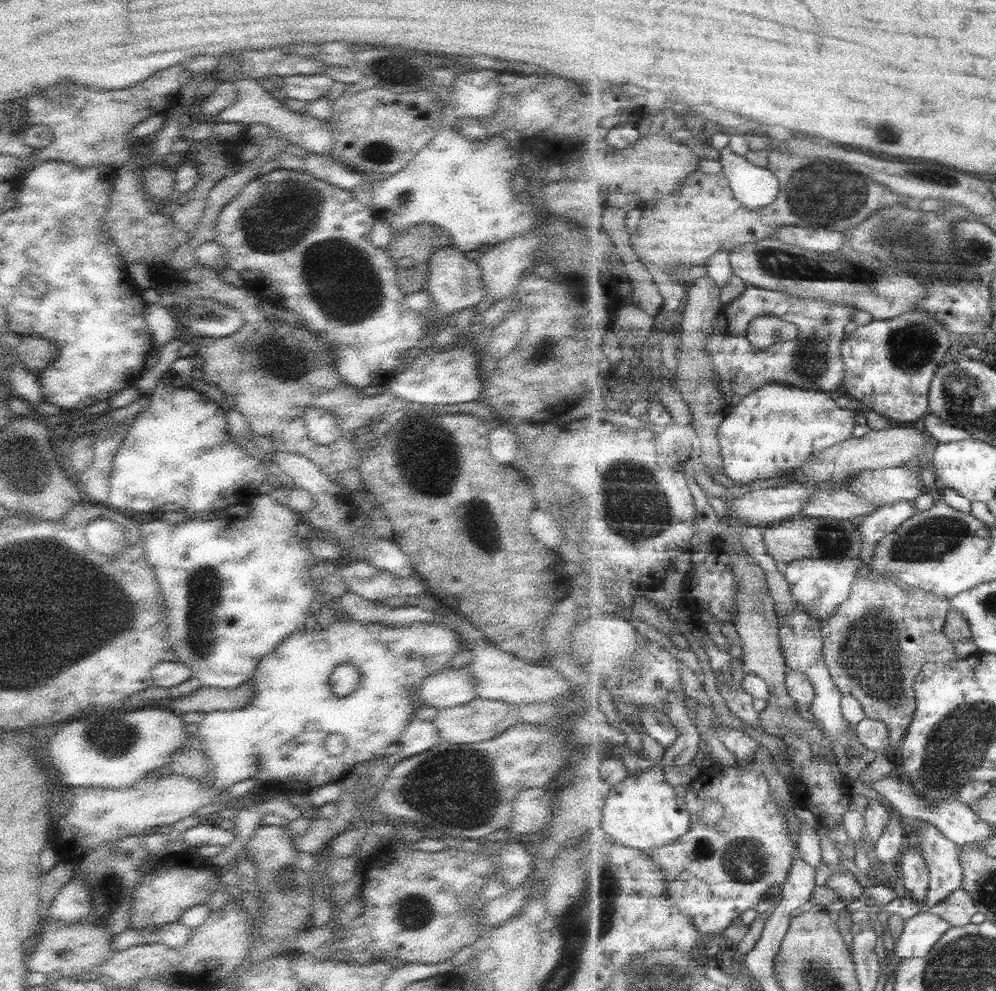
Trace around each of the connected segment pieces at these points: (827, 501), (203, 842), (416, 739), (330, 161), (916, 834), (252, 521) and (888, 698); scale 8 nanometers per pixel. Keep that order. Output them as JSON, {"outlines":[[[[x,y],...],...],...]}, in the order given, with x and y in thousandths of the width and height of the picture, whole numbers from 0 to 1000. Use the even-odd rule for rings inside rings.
{"outlines":[[[[841,493],[837,495],[829,494],[819,497],[806,515],[806,521],[815,521],[817,523],[838,523],[841,525],[857,525],[857,523],[869,523],[871,520],[882,516],[886,509],[876,509],[871,505],[867,505],[865,501],[857,498],[849,493]]],[[[201,830],[188,837],[179,844],[179,848],[170,850],[170,861],[184,859],[187,854],[229,854],[237,847],[237,838],[225,837],[220,831]]],[[[416,723],[398,750],[401,757],[395,763],[388,765],[392,776],[398,771],[402,771],[414,763],[422,762],[441,751],[443,747],[439,737],[440,735],[435,728],[428,727],[428,725],[424,727],[422,723]]],[[[309,154],[305,160],[305,168],[317,181],[341,188],[341,190],[355,192],[368,180],[366,177],[349,172],[342,163],[337,163],[331,155]]],[[[928,828],[915,829],[917,840],[914,842],[915,851],[922,851],[922,856],[926,857],[930,871],[935,877],[935,896],[930,907],[930,915],[926,921],[934,920],[938,914],[946,912],[952,904],[958,903],[962,898],[967,896],[968,874],[966,874],[966,854],[954,848],[944,835],[937,834],[935,830]]],[[[260,498],[253,505],[253,516],[248,523],[227,524],[211,523],[211,525],[191,525],[191,527],[181,527],[180,529],[171,529],[167,525],[155,525],[149,529],[143,529],[141,535],[143,544],[146,547],[146,557],[149,561],[151,571],[155,575],[159,587],[162,591],[165,612],[167,613],[167,628],[169,633],[169,645],[173,651],[173,657],[178,660],[179,666],[188,670],[193,675],[193,682],[201,685],[203,692],[215,693],[220,695],[234,695],[239,694],[248,686],[255,682],[257,673],[267,660],[277,656],[281,650],[288,644],[291,644],[297,636],[306,634],[305,628],[310,621],[311,609],[317,601],[318,591],[313,587],[312,575],[316,566],[312,554],[299,541],[298,529],[300,525],[300,518],[281,509],[274,498]]],[[[868,578],[857,588],[853,603],[826,628],[828,642],[827,664],[846,700],[857,701],[865,707],[870,724],[885,727],[892,731],[895,738],[895,763],[904,762],[905,750],[910,744],[914,732],[920,726],[922,702],[920,702],[920,685],[932,669],[952,669],[964,664],[960,660],[960,649],[957,649],[950,638],[950,630],[956,606],[938,597],[924,593],[902,592],[896,585],[882,585],[880,579]]]]}

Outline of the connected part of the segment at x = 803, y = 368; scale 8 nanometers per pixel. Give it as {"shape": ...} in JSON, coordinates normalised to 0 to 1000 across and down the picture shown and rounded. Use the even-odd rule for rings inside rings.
{"shape":[[[750,287],[750,293],[744,301],[733,307],[727,307],[724,311],[721,322],[716,328],[716,337],[711,342],[711,359],[715,363],[715,373],[721,383],[722,398],[728,405],[731,416],[741,411],[744,405],[753,401],[757,396],[763,394],[767,387],[795,387],[807,394],[817,394],[820,396],[829,396],[833,399],[841,399],[847,396],[847,383],[849,383],[849,368],[847,368],[847,356],[845,349],[851,339],[854,339],[855,331],[851,331],[853,325],[858,325],[859,317],[862,313],[852,310],[851,307],[839,308],[833,303],[817,303],[799,301],[784,295],[761,291]],[[767,319],[783,320],[789,325],[795,326],[802,332],[802,343],[778,347],[776,350],[765,353],[759,353],[756,350],[752,339],[754,326],[759,321]]]}

